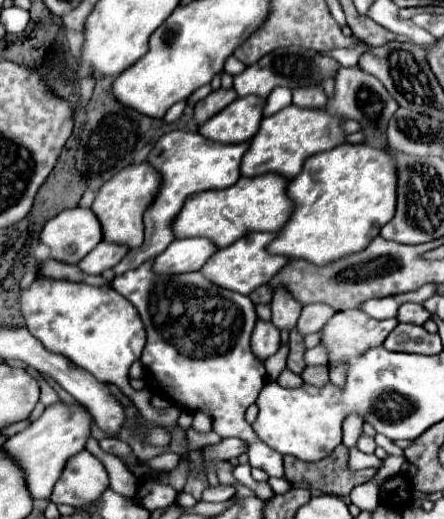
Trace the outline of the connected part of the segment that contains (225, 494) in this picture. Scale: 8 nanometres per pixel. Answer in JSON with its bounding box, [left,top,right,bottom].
[201,485,233,503]

